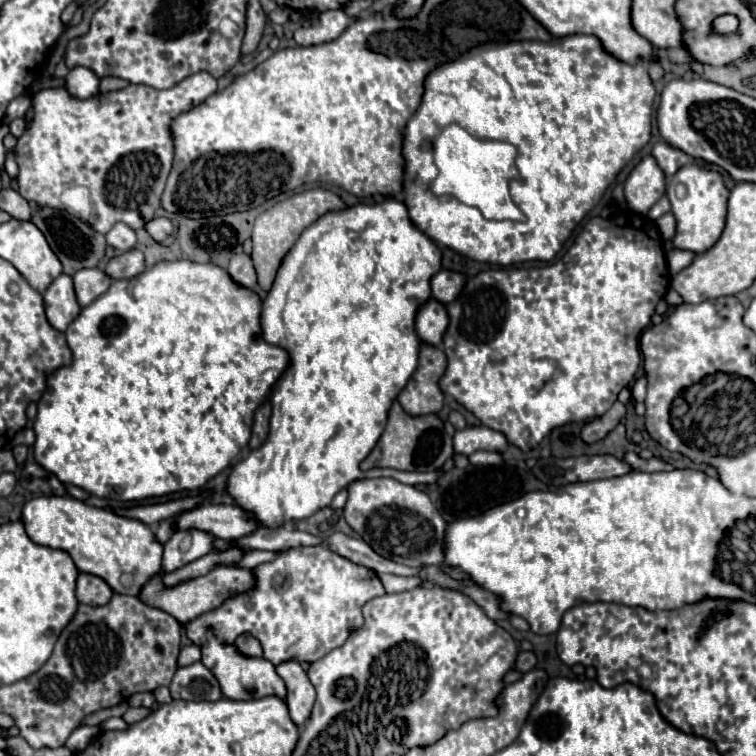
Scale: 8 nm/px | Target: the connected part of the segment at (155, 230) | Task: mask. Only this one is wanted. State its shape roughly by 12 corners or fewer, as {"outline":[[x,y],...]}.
{"outline":[[153,218],[145,224],[145,232],[163,242],[173,224],[169,218]]}

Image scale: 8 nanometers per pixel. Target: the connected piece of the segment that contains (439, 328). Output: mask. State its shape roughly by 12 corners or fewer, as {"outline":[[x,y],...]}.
{"outline":[[445,304],[419,308],[415,330],[421,342],[441,346],[449,326]]}

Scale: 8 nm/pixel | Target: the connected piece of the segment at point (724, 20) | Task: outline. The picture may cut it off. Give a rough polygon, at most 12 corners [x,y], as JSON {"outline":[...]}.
{"outline":[[717,16],[713,32],[731,36],[737,32],[733,26],[737,16]]}

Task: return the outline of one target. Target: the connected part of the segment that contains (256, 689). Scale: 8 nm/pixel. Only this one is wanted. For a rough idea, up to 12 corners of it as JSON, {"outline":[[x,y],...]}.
{"outline":[[235,644],[201,646],[201,662],[225,698],[285,698],[285,684],[265,658]]}

